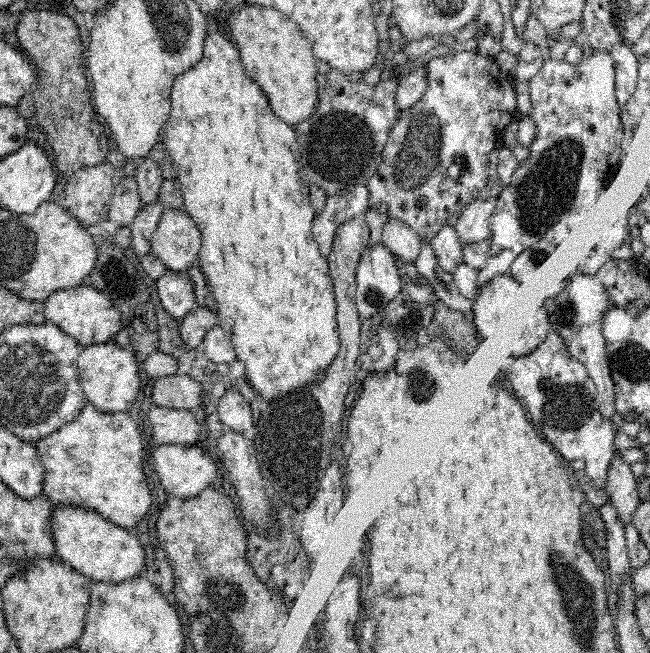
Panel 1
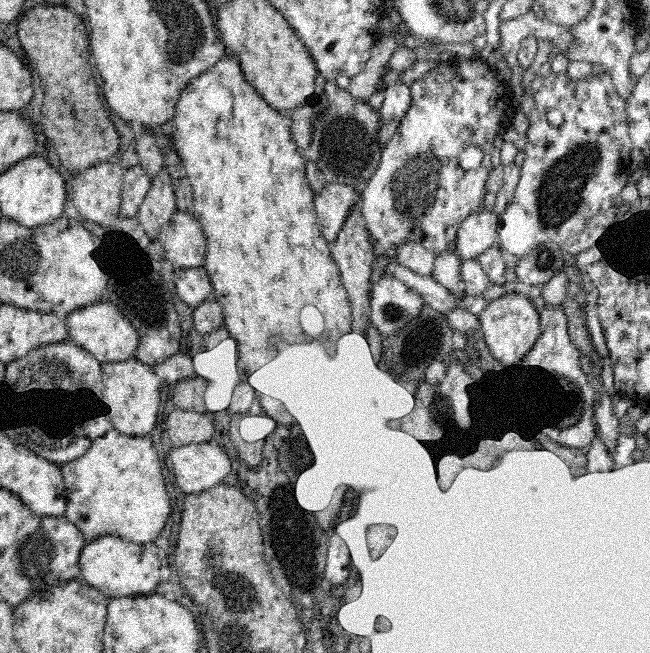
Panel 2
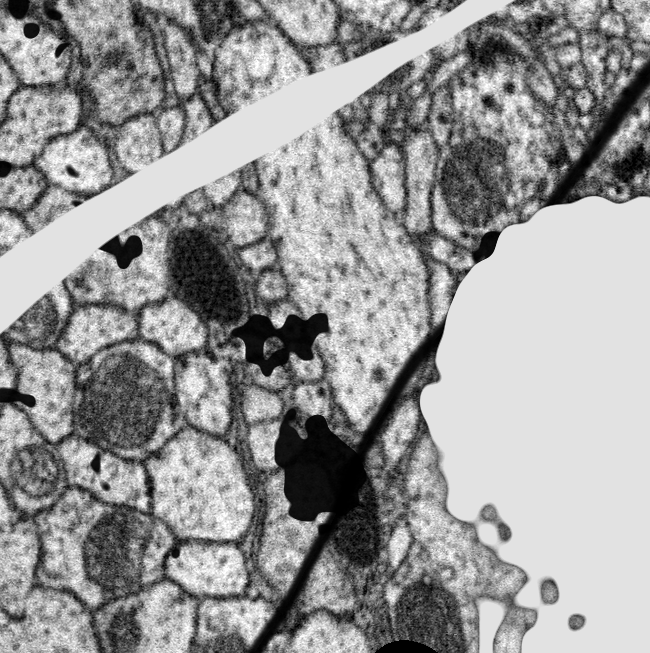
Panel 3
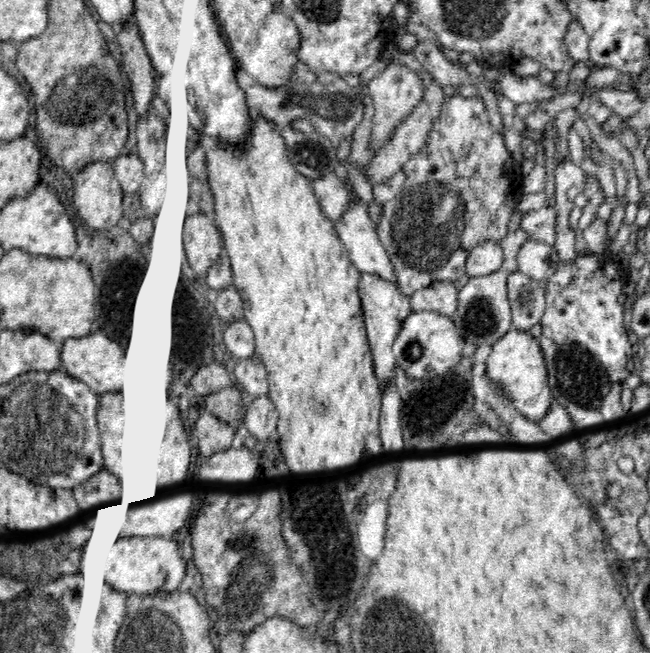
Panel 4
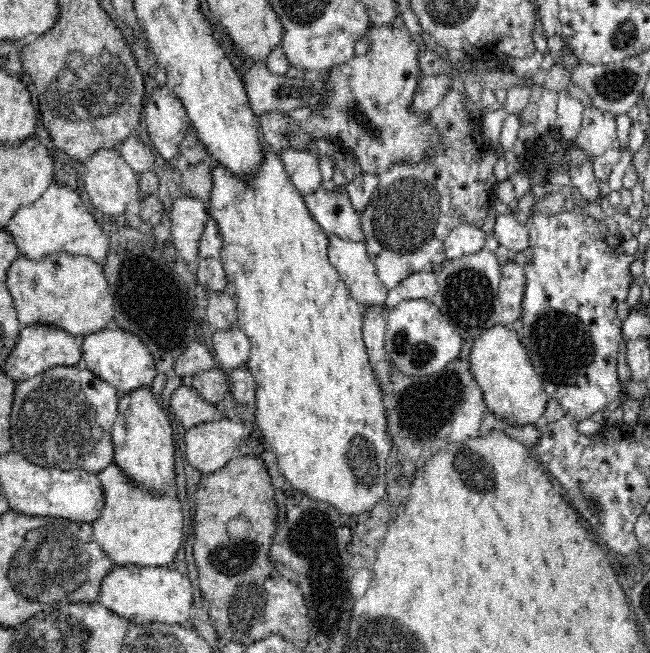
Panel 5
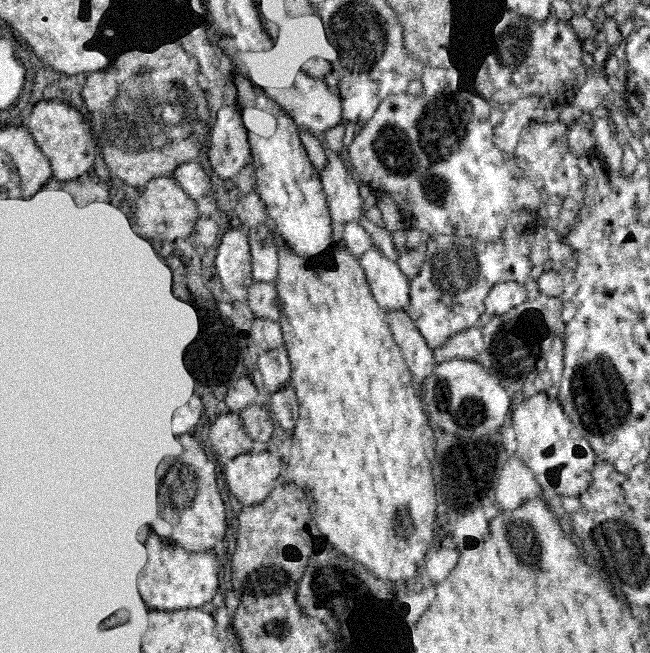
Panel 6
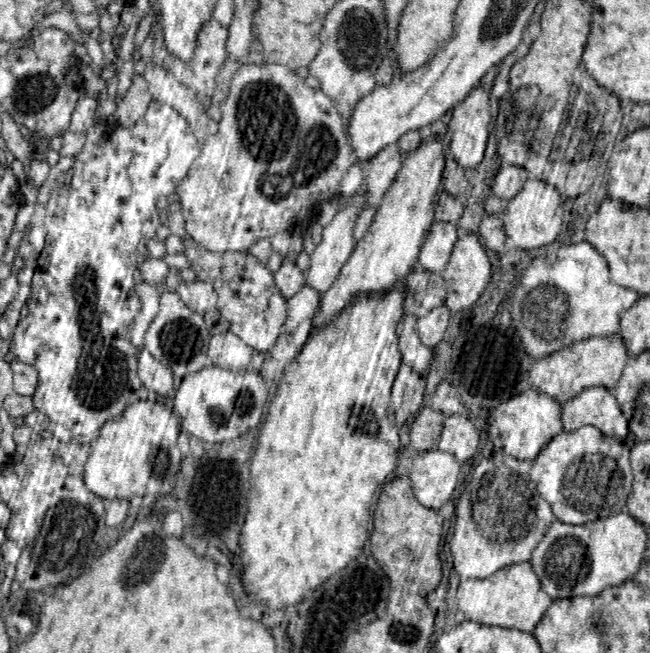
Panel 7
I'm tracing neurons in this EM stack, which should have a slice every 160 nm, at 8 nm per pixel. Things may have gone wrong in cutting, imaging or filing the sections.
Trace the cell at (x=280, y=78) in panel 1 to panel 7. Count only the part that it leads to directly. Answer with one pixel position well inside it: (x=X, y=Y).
(x=426, y=22)

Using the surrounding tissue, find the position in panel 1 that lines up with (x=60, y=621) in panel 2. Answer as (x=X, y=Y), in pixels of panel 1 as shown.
(x=49, y=614)

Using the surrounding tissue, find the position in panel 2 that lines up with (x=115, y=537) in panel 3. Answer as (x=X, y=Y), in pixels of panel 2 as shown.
(x=39, y=544)

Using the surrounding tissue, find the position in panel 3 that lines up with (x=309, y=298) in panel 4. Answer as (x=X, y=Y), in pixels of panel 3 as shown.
(x=362, y=270)

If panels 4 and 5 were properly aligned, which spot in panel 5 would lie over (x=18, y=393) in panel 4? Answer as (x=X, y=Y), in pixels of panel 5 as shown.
(x=35, y=380)

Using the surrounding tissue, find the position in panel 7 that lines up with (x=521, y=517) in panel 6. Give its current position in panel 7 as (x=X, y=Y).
(x=165, y=509)

